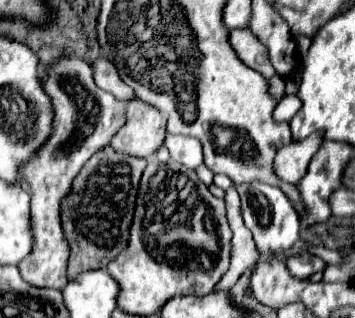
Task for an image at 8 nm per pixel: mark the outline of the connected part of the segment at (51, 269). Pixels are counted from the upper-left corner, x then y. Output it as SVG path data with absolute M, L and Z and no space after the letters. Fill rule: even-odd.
M62 56L46 80L46 90L54 102L54 134L52 140L22 168L24 184L32 196L32 228L36 234L36 250L18 266L24 280L42 288L62 290L68 284L66 268L70 244L60 222L60 202L72 190L72 180L82 170L84 162L94 152L108 146L112 136L126 124L126 104L96 86L92 68L86 60L76 56Z

